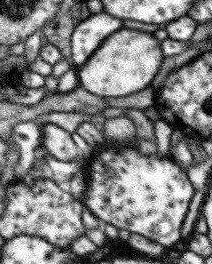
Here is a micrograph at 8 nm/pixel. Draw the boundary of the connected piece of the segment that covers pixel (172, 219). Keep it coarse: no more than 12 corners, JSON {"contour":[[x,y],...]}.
{"contour":[[96,148],[84,208],[167,248],[192,185],[167,157]]}

